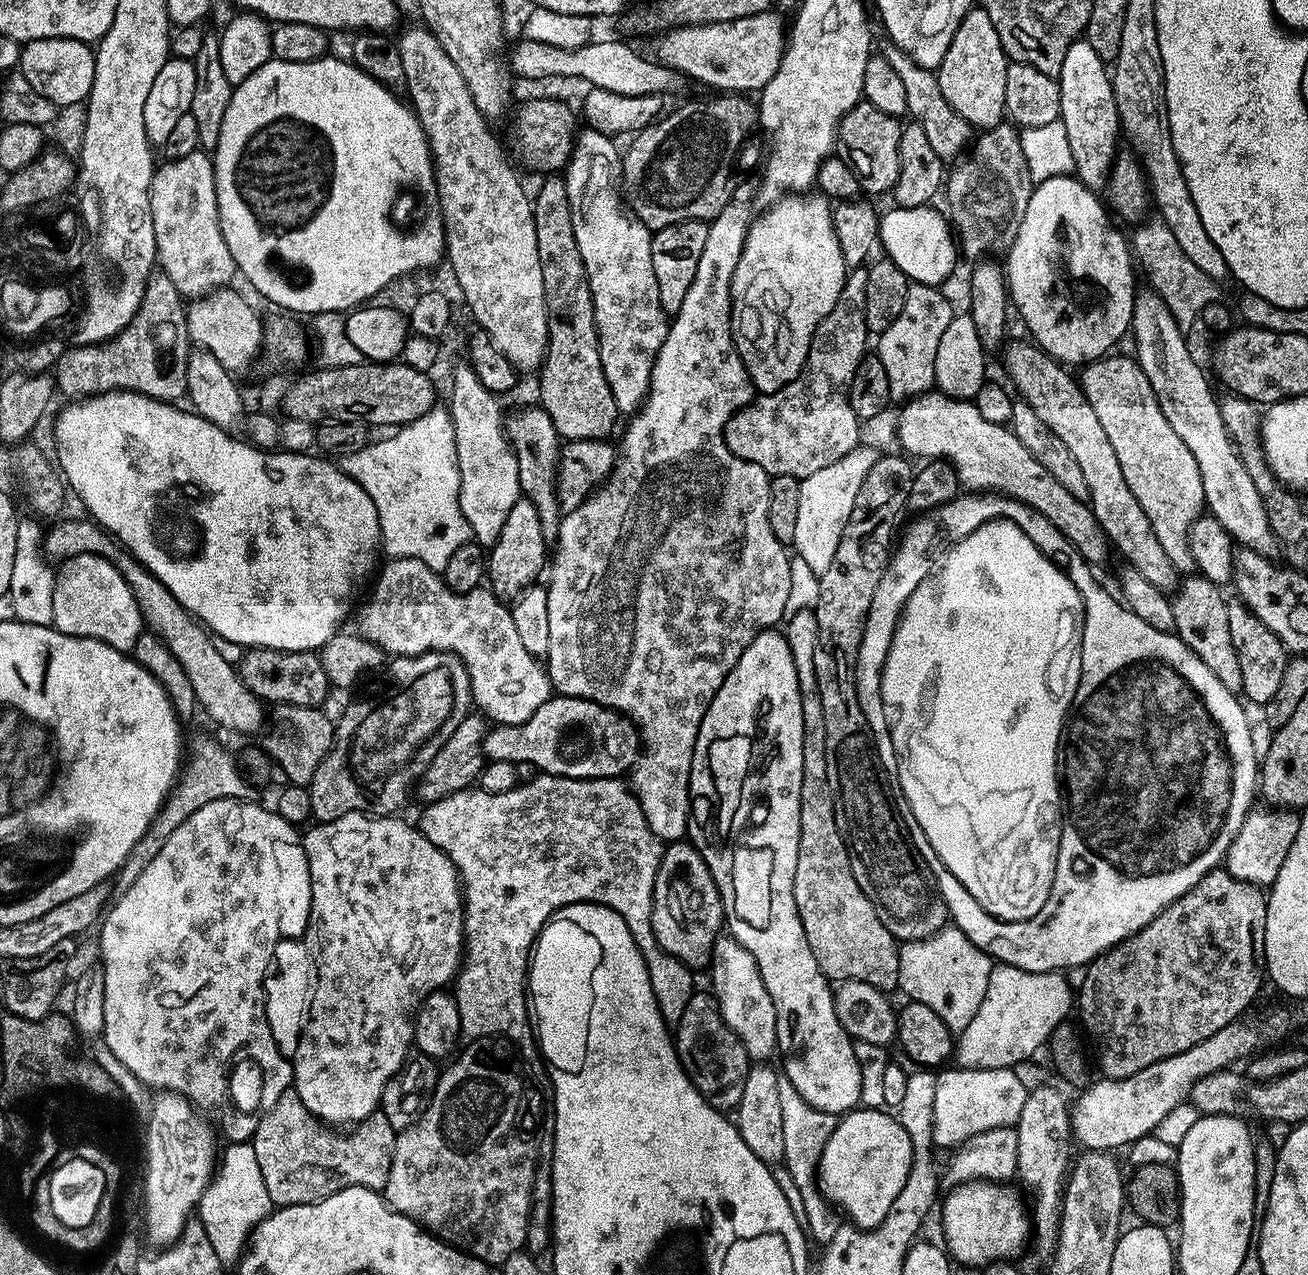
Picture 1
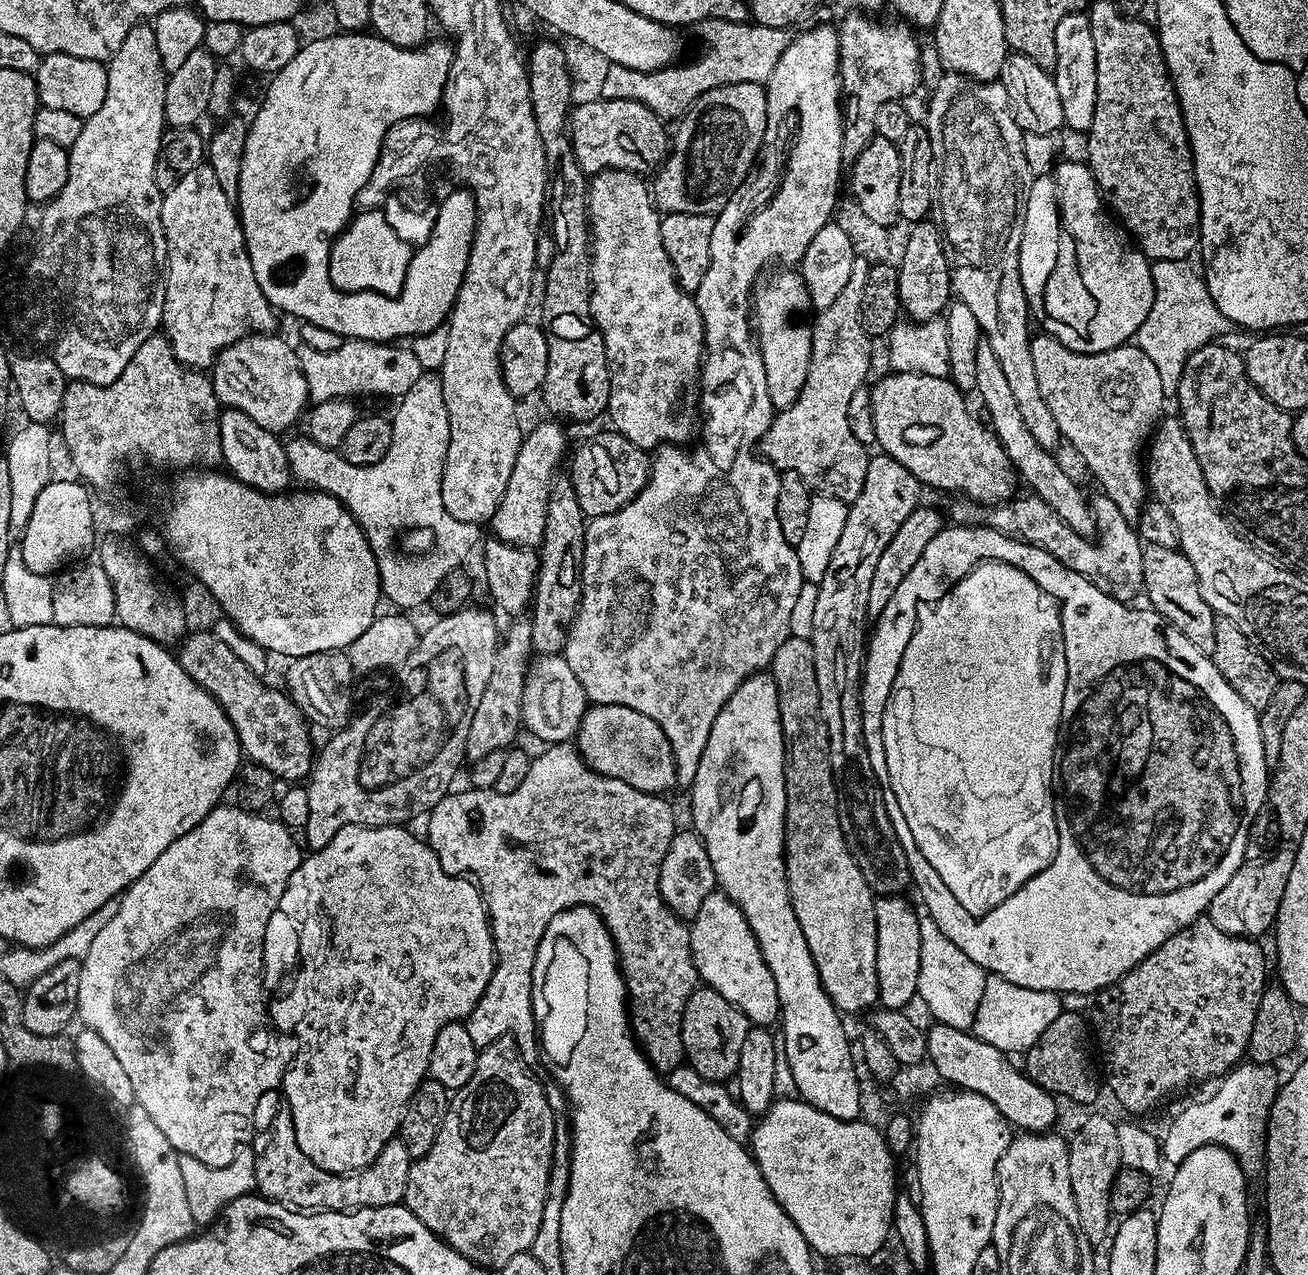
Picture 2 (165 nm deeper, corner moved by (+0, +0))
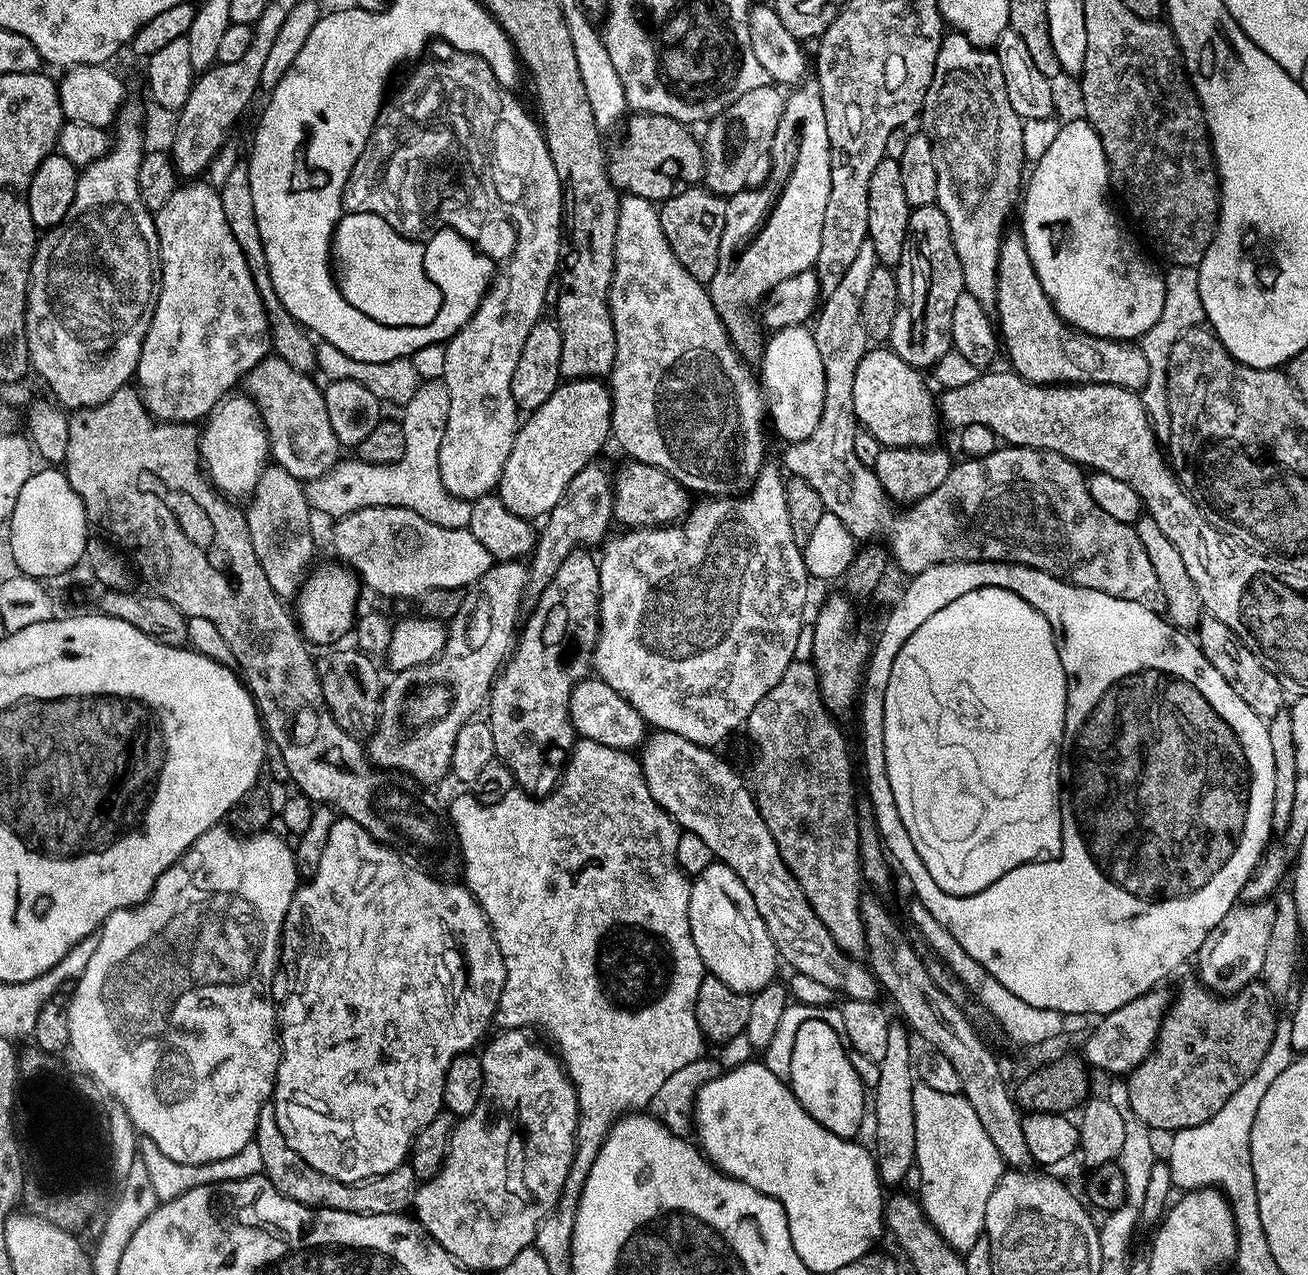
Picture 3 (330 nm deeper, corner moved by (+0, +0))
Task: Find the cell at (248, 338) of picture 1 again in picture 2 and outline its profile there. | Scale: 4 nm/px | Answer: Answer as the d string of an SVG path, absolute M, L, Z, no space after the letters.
M272 332L246 335L221 350L210 375L221 405L242 410L258 426L277 434L295 424L300 414L305 413L310 400L297 349Z

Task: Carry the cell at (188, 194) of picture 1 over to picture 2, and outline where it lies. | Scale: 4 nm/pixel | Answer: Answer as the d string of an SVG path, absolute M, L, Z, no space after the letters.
M201 162L173 189L163 193L161 218L168 247L166 298L161 327L179 361L189 366L213 365L224 348L246 335L271 333L277 327L276 310L262 294L262 288L254 277L239 215L233 201L222 194L218 177L207 162Z

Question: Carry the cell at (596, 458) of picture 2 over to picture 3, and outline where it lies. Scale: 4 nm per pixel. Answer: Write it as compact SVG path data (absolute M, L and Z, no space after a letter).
M629 459L620 469L615 469L612 482L612 515L617 525L625 529L662 528L675 524L688 515L690 493L675 478L658 466Z

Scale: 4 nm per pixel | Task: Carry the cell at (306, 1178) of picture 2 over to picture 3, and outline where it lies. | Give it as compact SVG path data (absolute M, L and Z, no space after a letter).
M268 1101L259 1111L254 1141L260 1149L265 1179L284 1197L309 1208L342 1210L344 1213L358 1213L363 1216L374 1214L396 1214L407 1211L414 1203L418 1181L409 1164L397 1165L389 1173L354 1185L344 1184L314 1170L285 1142L278 1128L274 1106Z

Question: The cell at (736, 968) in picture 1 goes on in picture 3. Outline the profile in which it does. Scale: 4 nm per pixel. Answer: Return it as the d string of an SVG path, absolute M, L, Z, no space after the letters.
M731 872L697 875L691 883L690 918L691 938L698 949L705 969L739 994L765 991L777 977L780 957L762 916L754 905L752 895L742 881Z

